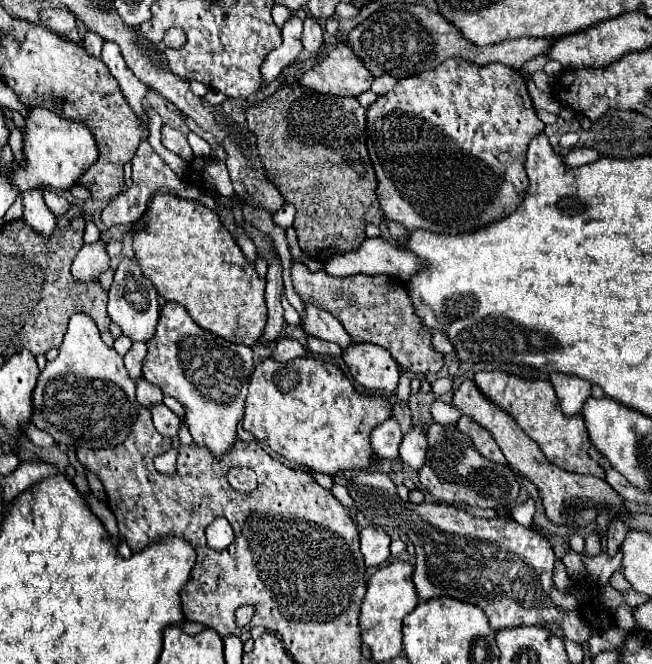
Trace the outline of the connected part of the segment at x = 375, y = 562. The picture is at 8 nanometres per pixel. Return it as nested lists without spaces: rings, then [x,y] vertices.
[[[366,526],[360,532],[360,552],[364,556],[364,564],[370,566],[380,566],[382,562],[386,562],[386,558],[390,556],[390,536],[380,528],[380,526]]]

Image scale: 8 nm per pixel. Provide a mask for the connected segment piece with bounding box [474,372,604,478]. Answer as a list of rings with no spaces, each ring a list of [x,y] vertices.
[[[478,372],[474,374],[476,388],[498,408],[502,408],[506,414],[514,418],[514,422],[524,430],[528,438],[532,438],[544,456],[556,464],[558,468],[564,468],[566,472],[576,474],[592,474],[596,478],[604,478],[604,470],[588,458],[590,438],[584,426],[582,416],[564,416],[560,412],[558,398],[554,394],[554,388],[548,380],[524,380],[516,376],[508,376],[504,372]]]

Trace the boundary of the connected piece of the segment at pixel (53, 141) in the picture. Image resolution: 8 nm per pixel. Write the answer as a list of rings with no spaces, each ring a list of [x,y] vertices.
[[[32,108],[26,116],[26,126],[22,130],[22,156],[22,164],[16,162],[10,176],[10,184],[16,188],[18,196],[4,216],[6,224],[22,220],[22,198],[28,190],[68,190],[76,184],[78,176],[96,160],[98,152],[94,136],[84,130],[82,124],[64,120],[46,108]]]

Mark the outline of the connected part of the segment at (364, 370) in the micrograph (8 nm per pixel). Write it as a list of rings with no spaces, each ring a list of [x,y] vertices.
[[[354,344],[342,354],[342,358],[354,374],[354,380],[366,390],[380,390],[388,396],[396,392],[400,368],[384,348],[372,344]]]

